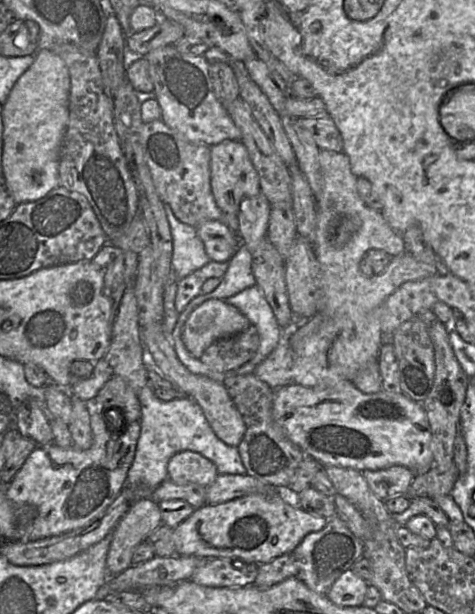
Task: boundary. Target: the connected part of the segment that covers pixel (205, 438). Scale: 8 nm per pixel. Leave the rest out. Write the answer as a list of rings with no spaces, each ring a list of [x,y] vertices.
[[[146,384],[139,392],[139,402],[140,435],[123,488],[131,492],[131,504],[139,499],[151,498],[155,489],[167,479],[169,460],[180,451],[190,450],[201,454],[214,463],[218,474],[246,474],[238,448],[227,445],[217,437],[194,399],[186,397],[162,401]]]

